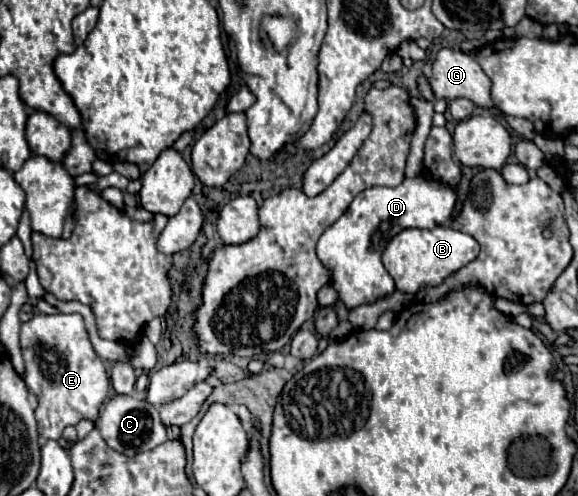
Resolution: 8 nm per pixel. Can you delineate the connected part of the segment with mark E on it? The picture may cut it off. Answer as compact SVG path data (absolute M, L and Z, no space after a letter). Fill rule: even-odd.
M79 313L33 315L27 323L21 323L19 335L25 359L25 383L39 397L35 411L39 435L59 439L67 425L77 425L81 419L95 421L99 405L109 395L109 375L89 341L83 317Z

